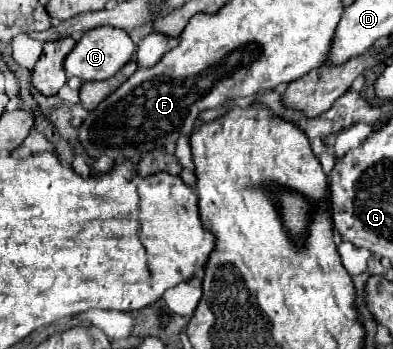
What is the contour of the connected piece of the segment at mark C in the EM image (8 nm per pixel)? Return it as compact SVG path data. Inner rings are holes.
M100 26L98 30L88 30L74 50L66 56L64 68L68 76L78 76L82 82L92 82L92 80L106 80L112 78L122 66L126 66L132 56L134 56L134 42L130 40L128 32L122 28L114 26Z

